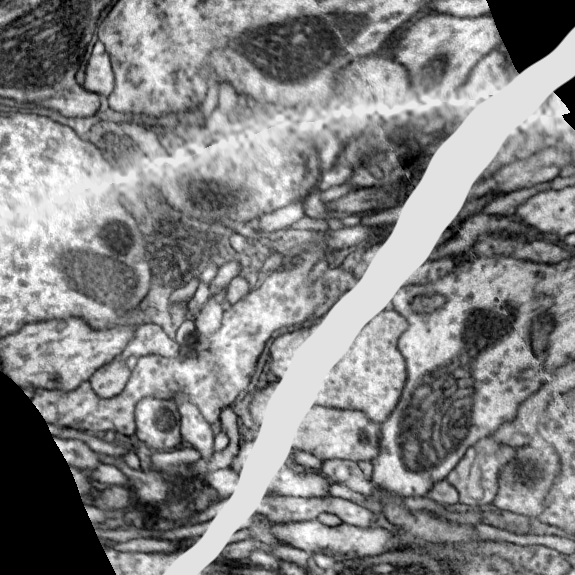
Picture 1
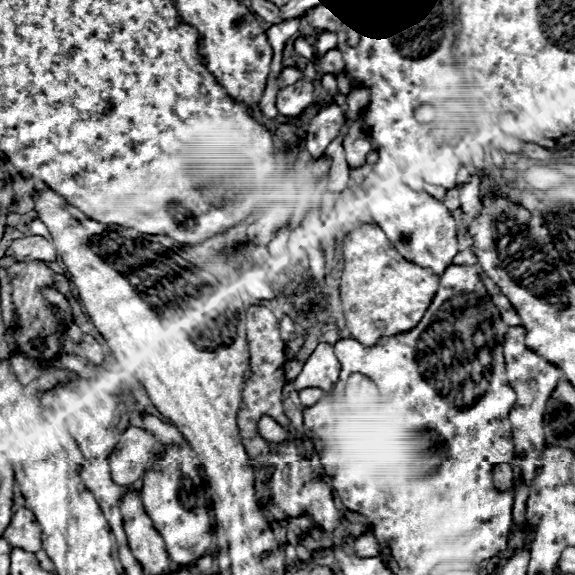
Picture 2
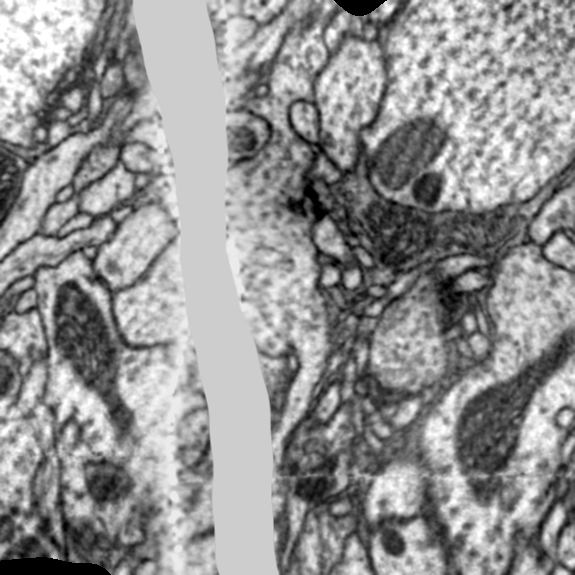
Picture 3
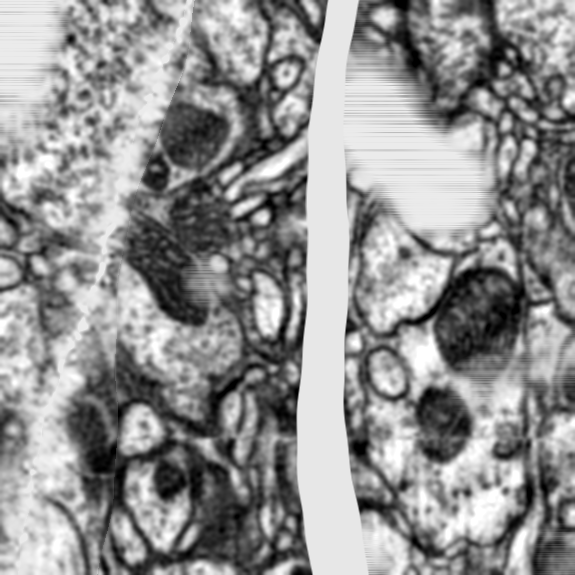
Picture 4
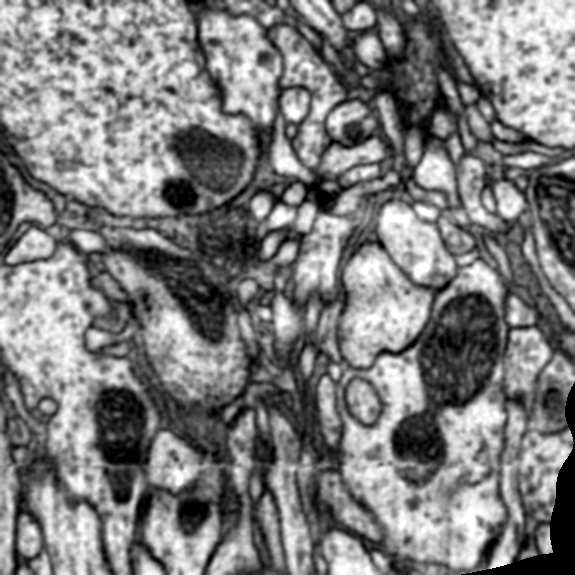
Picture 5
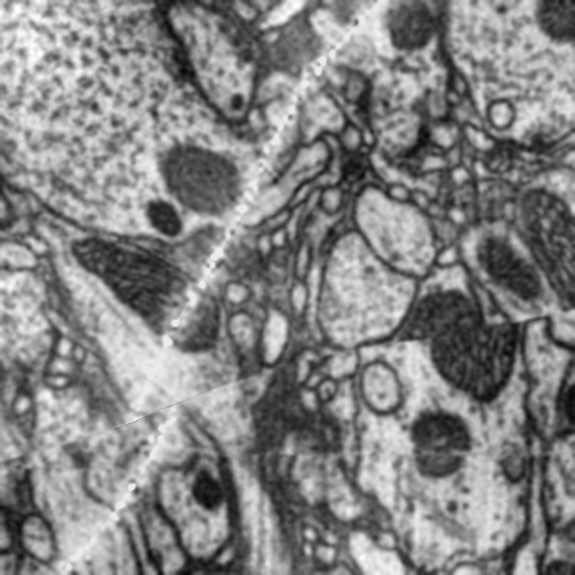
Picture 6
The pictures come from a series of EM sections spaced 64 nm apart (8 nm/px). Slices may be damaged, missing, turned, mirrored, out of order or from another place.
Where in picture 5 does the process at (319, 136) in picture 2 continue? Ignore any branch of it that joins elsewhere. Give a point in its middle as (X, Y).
(354, 120)

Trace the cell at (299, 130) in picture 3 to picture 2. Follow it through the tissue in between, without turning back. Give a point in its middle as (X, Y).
(292, 101)

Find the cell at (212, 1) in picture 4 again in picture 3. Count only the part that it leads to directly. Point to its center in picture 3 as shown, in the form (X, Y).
(345, 96)

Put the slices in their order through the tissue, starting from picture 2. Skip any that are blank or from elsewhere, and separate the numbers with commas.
2, 6, 4, 5, 1, 3

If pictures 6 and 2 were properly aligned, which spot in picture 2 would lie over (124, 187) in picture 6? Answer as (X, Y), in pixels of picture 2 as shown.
(140, 179)

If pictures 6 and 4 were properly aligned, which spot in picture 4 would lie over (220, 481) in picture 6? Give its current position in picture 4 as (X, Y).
(178, 465)

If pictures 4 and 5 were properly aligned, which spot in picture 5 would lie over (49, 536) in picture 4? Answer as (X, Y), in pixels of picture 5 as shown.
(73, 528)

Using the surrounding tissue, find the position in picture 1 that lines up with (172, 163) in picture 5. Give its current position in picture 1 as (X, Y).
(95, 245)

